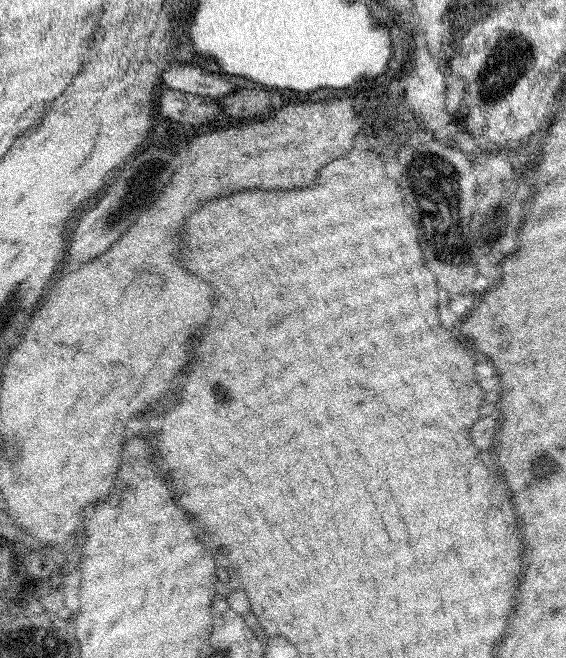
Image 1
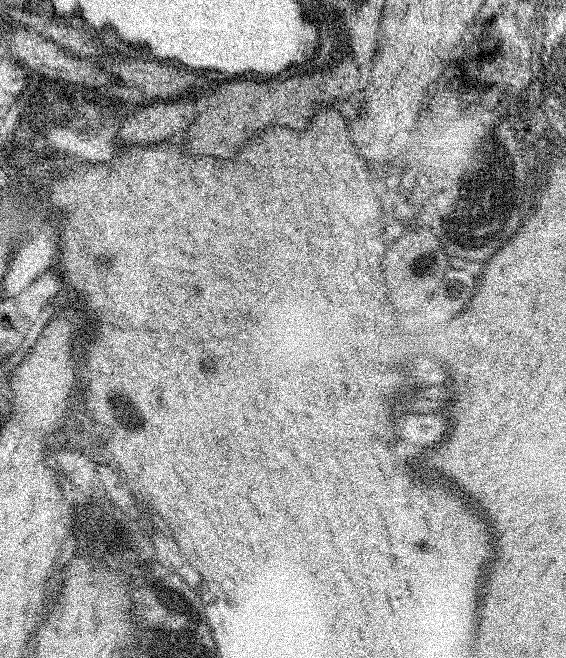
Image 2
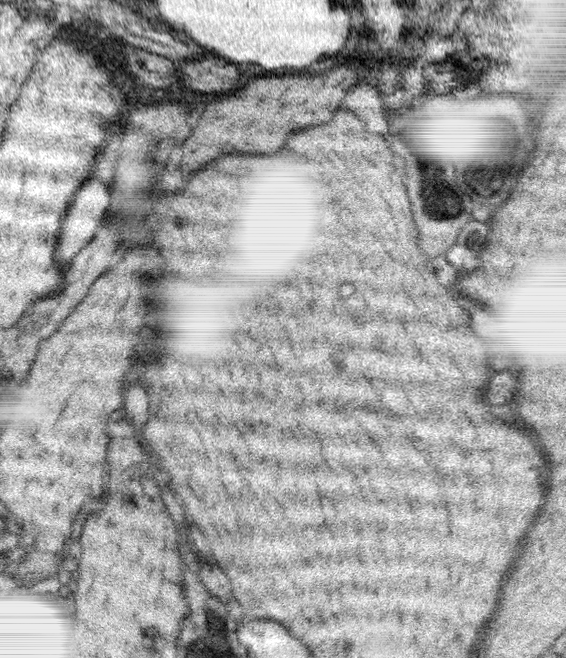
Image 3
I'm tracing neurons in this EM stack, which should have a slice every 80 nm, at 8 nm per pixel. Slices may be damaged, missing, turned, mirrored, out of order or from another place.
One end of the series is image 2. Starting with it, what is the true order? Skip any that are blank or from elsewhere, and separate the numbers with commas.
2, 3, 1

